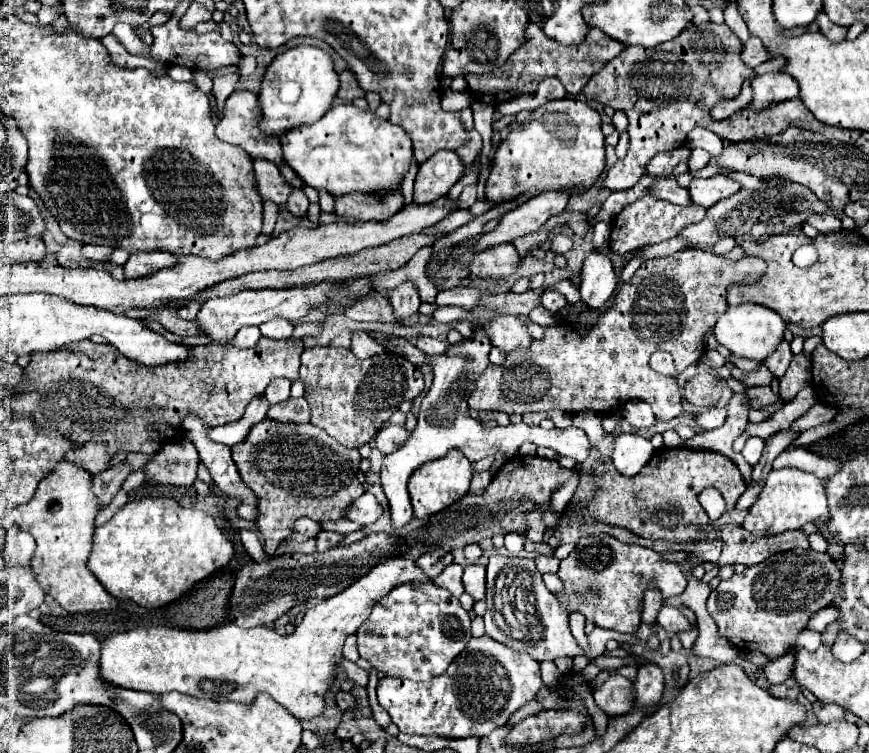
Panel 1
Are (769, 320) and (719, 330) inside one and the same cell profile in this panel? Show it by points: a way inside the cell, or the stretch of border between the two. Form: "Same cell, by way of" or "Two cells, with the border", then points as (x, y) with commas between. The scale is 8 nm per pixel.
Same cell, by way of (743, 320)

